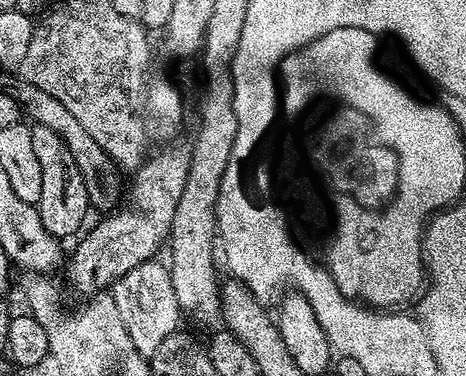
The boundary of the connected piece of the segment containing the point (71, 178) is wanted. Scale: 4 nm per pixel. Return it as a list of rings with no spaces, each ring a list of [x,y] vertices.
[[[32,124],[31,129],[34,138],[34,154],[42,169],[42,198],[38,205],[42,226],[51,236],[65,238],[64,236],[73,235],[72,237],[75,237],[85,227],[84,219],[87,218],[88,212],[90,213],[86,182],[82,182],[78,162],[74,162],[66,142],[62,142],[62,138],[58,138],[58,134],[50,130],[50,126]]]

